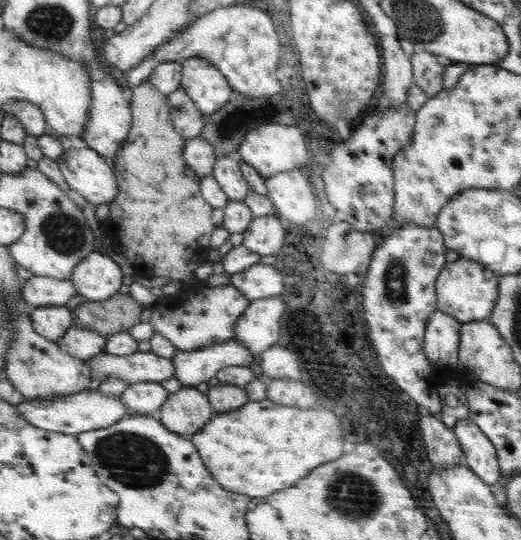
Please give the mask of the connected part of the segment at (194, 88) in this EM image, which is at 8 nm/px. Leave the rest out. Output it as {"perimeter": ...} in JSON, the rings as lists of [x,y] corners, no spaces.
{"perimeter":[[[187,59],[183,61],[183,67],[185,73],[181,89],[195,99],[203,115],[213,115],[233,97],[235,89],[229,83],[227,75],[223,75],[223,71],[219,71],[219,67],[215,67],[215,63],[209,59]]]}

